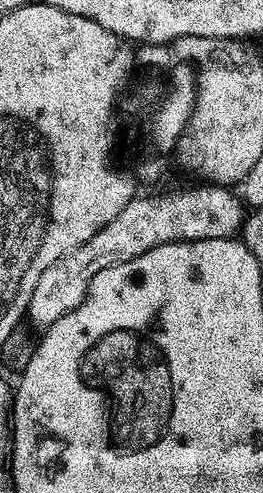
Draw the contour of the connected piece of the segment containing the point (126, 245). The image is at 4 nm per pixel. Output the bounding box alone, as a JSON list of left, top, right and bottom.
[27,183,246,327]

